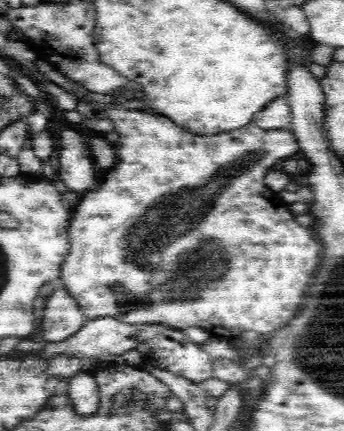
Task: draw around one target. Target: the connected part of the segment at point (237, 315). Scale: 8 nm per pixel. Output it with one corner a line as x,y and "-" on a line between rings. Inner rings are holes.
36,61
37,69
44,71
44,76
50,82
53,82
60,88
74,93
77,102
85,101
91,105
98,105
102,113
106,113
108,119
114,121
116,125
115,132
119,135
116,143
116,161
112,171
106,175
106,181
102,187
96,191
90,191
86,197
82,197
80,205
76,207
74,217
71,217
69,223
68,237
70,249
68,255
64,258
61,265
59,276
62,277
62,283
65,290
71,294
72,299
79,303
82,313
87,319
98,319
98,317
113,317
118,321
136,325
140,323
160,323
176,329
186,329
186,327
202,327
210,333
212,337
224,337
225,340
234,339
246,331
254,331
260,335
270,335
279,330
298,313
300,301
304,299
306,285
315,273
317,266
321,261
323,245
321,241
316,241
312,231
306,229
306,226
298,225
296,219
288,209
289,205
282,201
262,201
262,185
268,169
278,166
281,160
288,157
301,156
300,146
296,141
296,136
288,128
266,130
256,126
253,122
242,128
230,132
218,132
216,135
199,135
191,129
186,129
183,125
174,123
170,117
164,115
152,115
144,113
144,110
132,110
124,108
114,108
110,101
107,103
94,102
84,98
84,89
76,89
74,85
68,83
55,67
48,63

